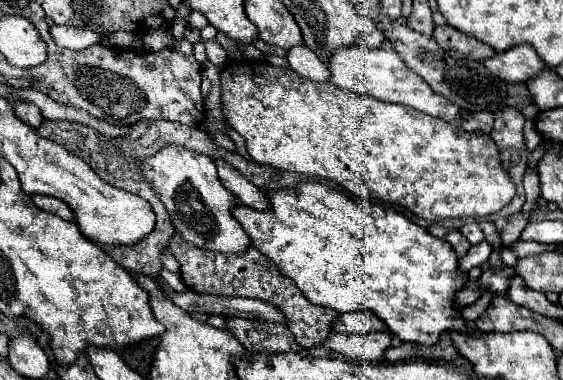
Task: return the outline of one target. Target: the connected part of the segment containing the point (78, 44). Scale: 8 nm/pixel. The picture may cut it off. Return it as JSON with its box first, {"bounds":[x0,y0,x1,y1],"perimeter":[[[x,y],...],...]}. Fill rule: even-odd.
{"bounds":[50,25,102,51],"perimeter":[[[52,25],[50,35],[56,41],[56,45],[66,49],[76,49],[76,51],[98,45],[102,39],[102,35],[96,35],[94,31],[84,31],[84,29],[68,27],[68,25]]]}

